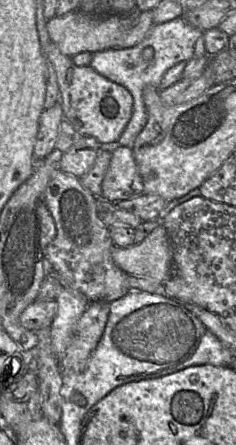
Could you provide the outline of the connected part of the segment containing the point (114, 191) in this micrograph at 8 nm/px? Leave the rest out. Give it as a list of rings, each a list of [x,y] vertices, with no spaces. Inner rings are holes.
[[[118,145],[111,152],[109,167],[101,184],[101,198],[117,202],[143,193],[143,181],[132,148]]]

